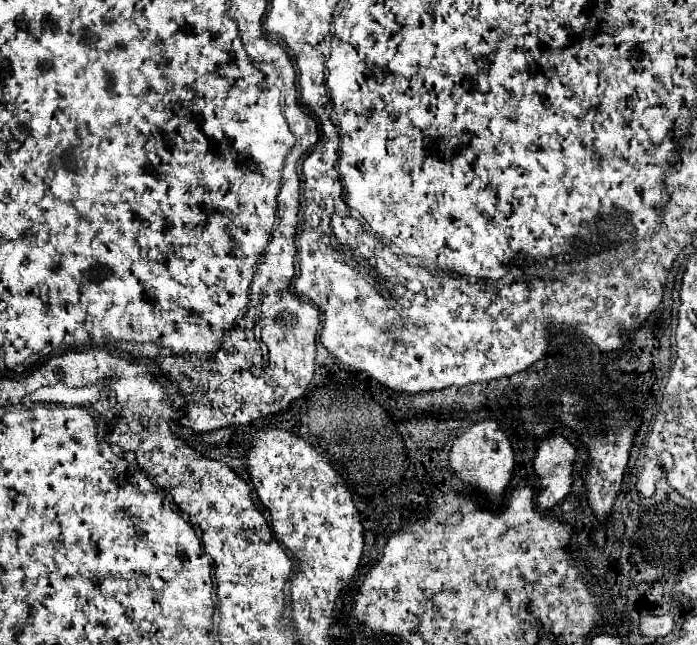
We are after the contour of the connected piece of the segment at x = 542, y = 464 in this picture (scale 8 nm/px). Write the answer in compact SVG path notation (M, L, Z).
M552 436L540 442L534 458L534 470L540 480L540 508L552 508L570 492L574 482L576 452L576 446L564 436Z

